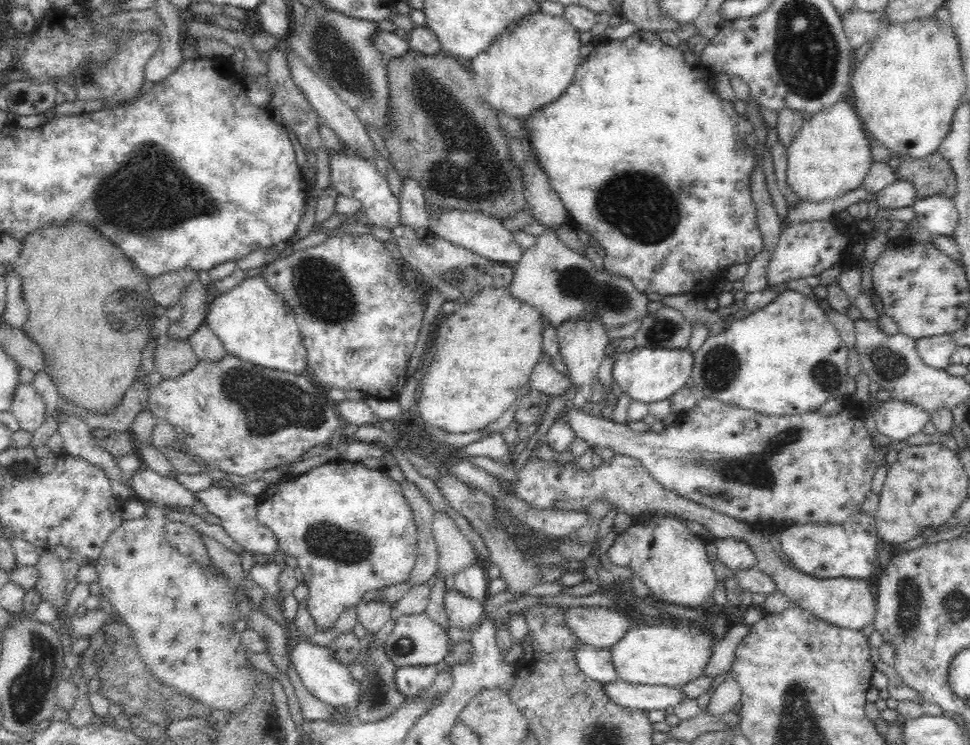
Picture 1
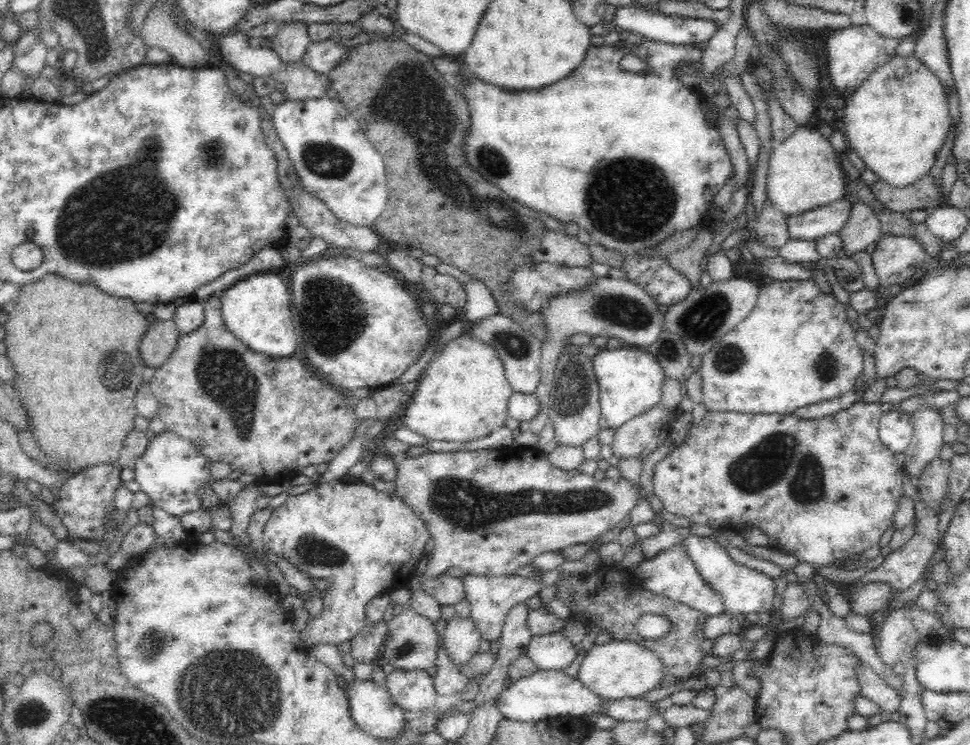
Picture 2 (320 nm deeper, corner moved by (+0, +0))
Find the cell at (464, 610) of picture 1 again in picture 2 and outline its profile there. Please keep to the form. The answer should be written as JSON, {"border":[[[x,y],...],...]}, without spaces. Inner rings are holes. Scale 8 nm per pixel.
{"border":[[[453,616],[445,626],[442,643],[448,659],[460,670],[479,653],[481,639],[480,631],[471,616],[463,619]]]}

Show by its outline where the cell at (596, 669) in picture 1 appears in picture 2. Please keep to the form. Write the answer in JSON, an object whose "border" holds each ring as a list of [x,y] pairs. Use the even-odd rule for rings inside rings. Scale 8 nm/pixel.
{"border":[[[562,630],[533,636],[530,639],[527,655],[543,671],[562,671],[580,658],[579,649],[564,635]]]}

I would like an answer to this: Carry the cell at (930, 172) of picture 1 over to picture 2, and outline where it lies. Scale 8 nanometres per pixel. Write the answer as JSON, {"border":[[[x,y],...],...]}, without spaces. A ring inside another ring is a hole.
{"border":[[[929,174],[902,188],[892,187],[882,179],[870,184],[869,187],[872,195],[882,203],[882,207],[904,214],[912,210],[936,207],[942,194],[942,189],[934,185]]]}

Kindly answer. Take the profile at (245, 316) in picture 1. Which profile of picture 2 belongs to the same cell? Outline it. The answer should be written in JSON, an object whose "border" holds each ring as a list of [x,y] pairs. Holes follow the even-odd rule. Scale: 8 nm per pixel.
{"border":[[[278,274],[251,275],[220,292],[218,297],[228,330],[251,350],[271,358],[286,358],[301,348],[292,326],[293,307],[289,288]]]}

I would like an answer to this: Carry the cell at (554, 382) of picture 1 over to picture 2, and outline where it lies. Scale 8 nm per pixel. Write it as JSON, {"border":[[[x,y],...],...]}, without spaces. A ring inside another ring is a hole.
{"border":[[[499,312],[478,321],[473,321],[468,328],[468,335],[476,337],[494,348],[495,354],[501,359],[504,374],[513,392],[532,394],[541,379],[541,344],[531,332],[524,330],[511,317]]]}

